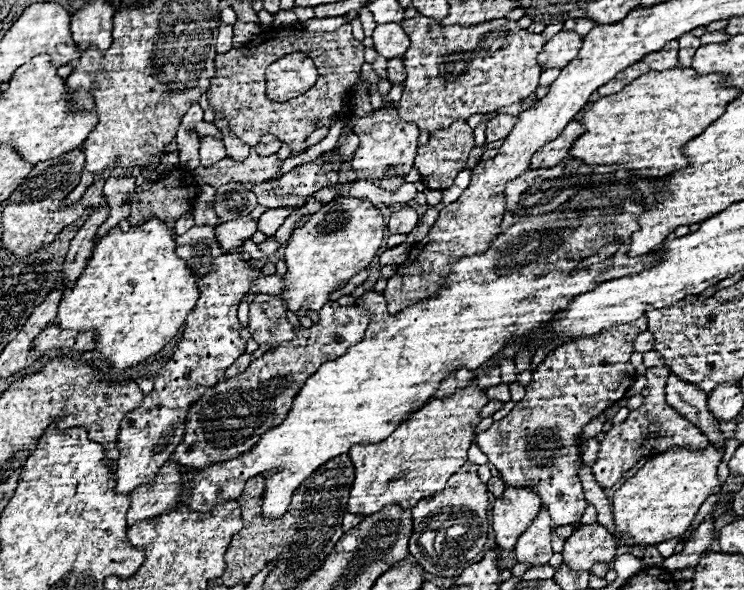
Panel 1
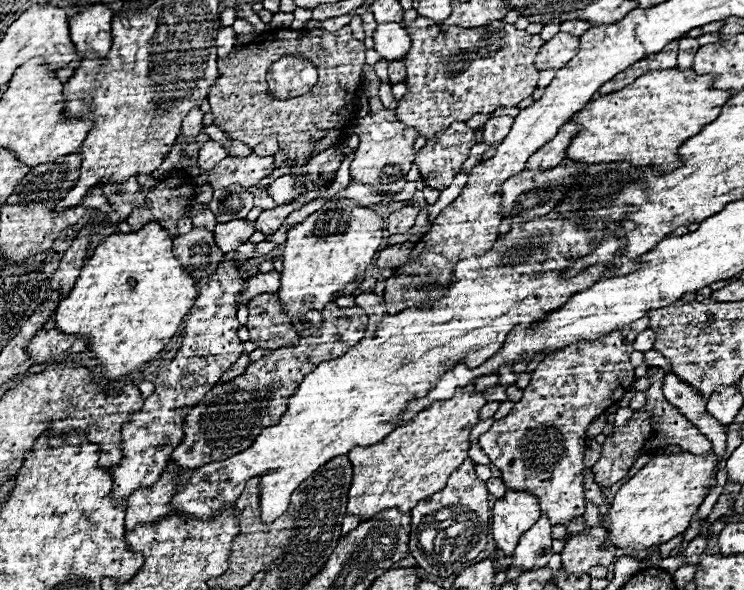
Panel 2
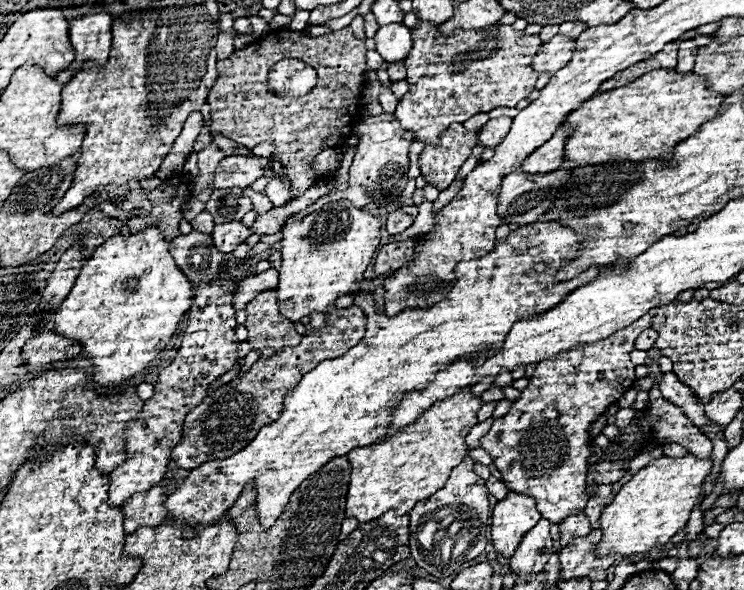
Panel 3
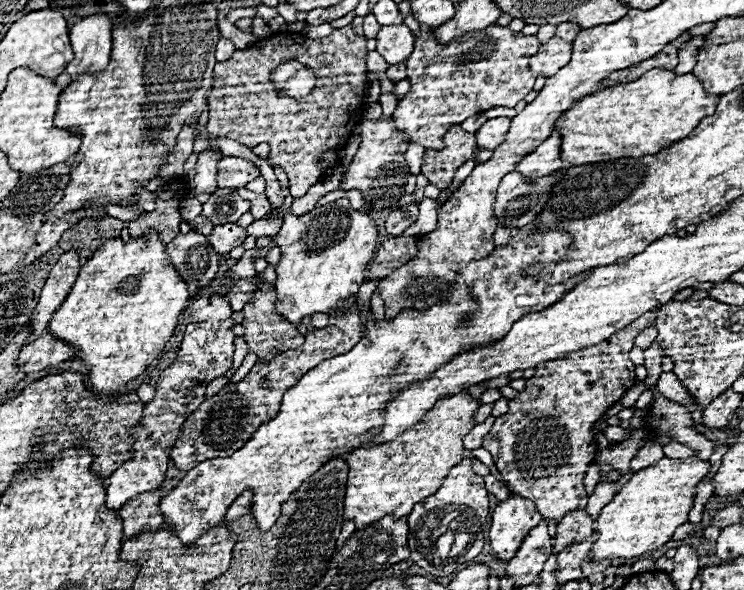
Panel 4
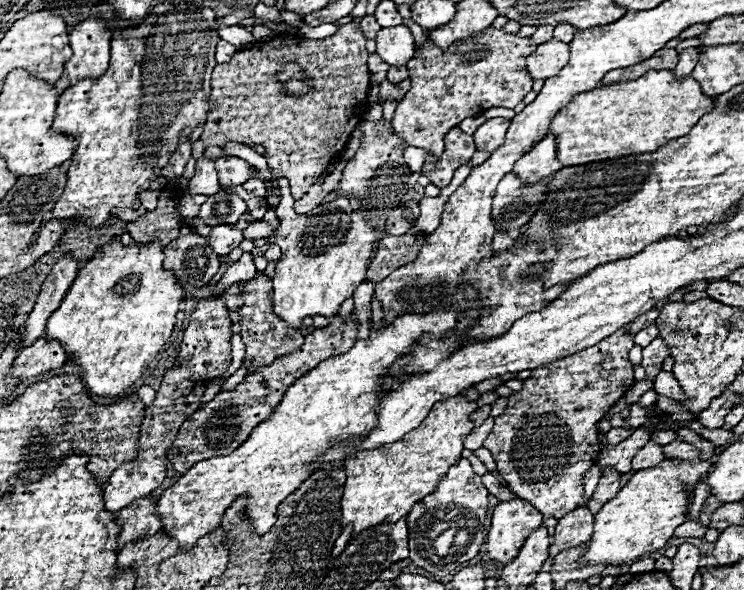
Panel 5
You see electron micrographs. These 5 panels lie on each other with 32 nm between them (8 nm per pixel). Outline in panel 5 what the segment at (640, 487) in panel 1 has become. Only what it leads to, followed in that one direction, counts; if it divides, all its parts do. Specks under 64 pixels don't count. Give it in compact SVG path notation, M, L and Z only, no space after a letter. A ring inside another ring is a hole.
M664 458L658 466L634 472L634 476L622 486L622 490L610 502L606 502L602 506L602 510L596 514L592 542L590 542L590 548L582 556L580 562L586 562L586 564L608 562L608 564L616 566L616 564L624 564L628 560L636 560L636 558L640 558L644 554L654 552L654 550L660 550L672 538L674 530L682 522L686 522L686 514L688 514L688 506L690 506L688 492L696 488L700 478L708 470L710 470L708 460L698 460L696 462L696 460L670 460L670 458Z

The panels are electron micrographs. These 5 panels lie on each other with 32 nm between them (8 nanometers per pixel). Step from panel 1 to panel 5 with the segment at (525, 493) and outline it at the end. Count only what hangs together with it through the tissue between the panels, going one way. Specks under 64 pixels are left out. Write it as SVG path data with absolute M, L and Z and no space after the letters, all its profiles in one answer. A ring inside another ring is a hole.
M522 498L500 502L488 530L488 554L496 564L510 564L520 552L526 536L542 524L544 516Z

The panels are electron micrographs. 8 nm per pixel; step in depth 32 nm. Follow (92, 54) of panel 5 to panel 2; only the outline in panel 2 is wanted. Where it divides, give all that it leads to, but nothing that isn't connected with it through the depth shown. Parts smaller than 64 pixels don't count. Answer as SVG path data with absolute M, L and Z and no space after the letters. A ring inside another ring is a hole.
M92 4L86 12L70 18L70 36L76 44L80 58L96 52L104 58L112 44L112 10L108 4Z

